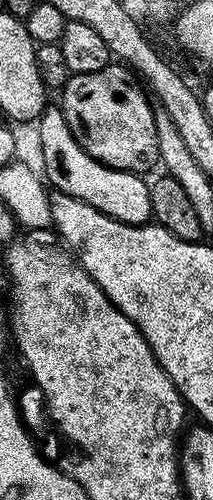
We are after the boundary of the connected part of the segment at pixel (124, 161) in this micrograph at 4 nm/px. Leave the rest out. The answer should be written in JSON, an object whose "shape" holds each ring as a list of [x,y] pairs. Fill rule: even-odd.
{"shape":[[[110,64],[106,69],[98,72],[72,74],[63,90],[59,91],[58,105],[60,111],[66,116],[66,124],[74,140],[78,140],[80,147],[90,156],[94,156],[94,160],[115,170],[145,172],[144,170],[150,169],[152,165],[157,165],[160,149],[158,132],[152,115],[152,102],[146,90],[144,95],[143,89],[145,90],[145,87],[138,81],[137,75],[127,66]]]}

